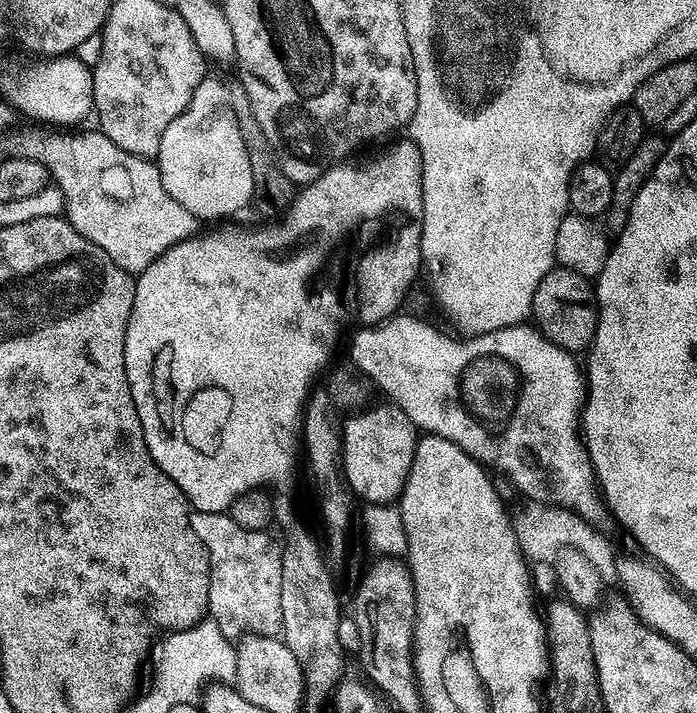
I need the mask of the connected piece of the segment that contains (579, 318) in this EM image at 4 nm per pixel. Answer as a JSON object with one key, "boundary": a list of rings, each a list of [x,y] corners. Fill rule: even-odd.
{"boundary":[[[554,266],[546,278],[538,282],[538,290],[534,290],[531,319],[535,327],[547,340],[554,342],[554,346],[565,348],[567,352],[580,354],[591,345],[596,333],[597,315],[594,288],[589,277],[569,268]]]}

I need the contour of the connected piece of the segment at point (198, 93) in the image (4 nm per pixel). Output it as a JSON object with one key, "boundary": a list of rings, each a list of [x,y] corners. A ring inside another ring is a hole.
{"boundary":[[[204,79],[198,90],[194,90],[186,110],[166,126],[162,146],[154,157],[166,194],[201,222],[232,216],[253,203],[254,174],[250,174],[250,154],[242,140],[228,90],[227,83]]]}

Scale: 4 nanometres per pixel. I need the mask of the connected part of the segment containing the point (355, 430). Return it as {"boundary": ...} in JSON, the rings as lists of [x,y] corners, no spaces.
{"boundary":[[[393,402],[376,404],[373,408],[365,407],[363,410],[356,410],[351,413],[348,421],[342,424],[343,437],[343,478],[347,483],[353,497],[364,499],[365,505],[386,504],[391,505],[399,501],[404,487],[408,481],[408,475],[414,462],[414,450],[418,439],[416,425],[406,418],[406,414]]]}

